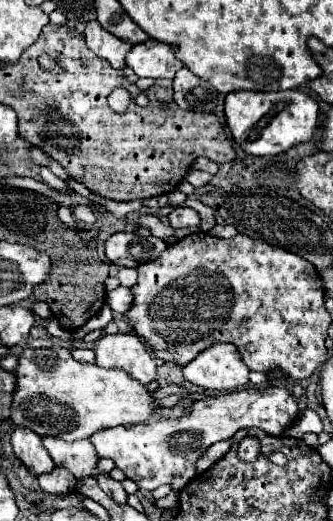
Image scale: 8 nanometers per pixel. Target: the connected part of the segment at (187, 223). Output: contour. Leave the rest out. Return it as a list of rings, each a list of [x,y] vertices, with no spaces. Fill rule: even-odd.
[[[176,207],[172,209],[172,213],[168,215],[170,227],[172,229],[180,229],[180,227],[198,227],[200,225],[200,217],[194,209],[190,207]]]

